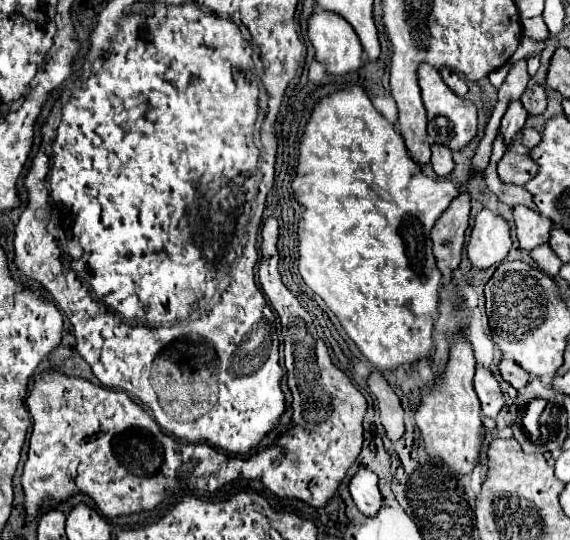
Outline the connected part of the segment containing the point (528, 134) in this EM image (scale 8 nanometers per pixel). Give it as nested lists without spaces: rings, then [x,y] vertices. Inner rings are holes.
[[[524,128],[524,130],[522,130],[522,144],[524,144],[526,148],[538,146],[538,142],[540,142],[540,134],[538,134],[534,128]]]

